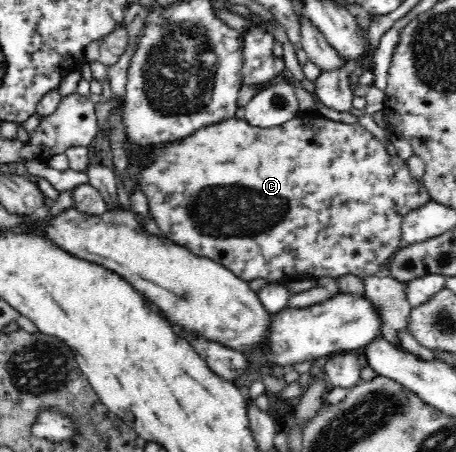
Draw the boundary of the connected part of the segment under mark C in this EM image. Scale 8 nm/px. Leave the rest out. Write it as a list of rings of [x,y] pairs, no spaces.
[[[299,115],[285,124],[271,128],[251,126],[245,119],[229,118],[225,122],[205,126],[193,136],[157,146],[157,157],[150,159],[150,166],[144,169],[142,178],[143,191],[147,196],[151,217],[157,222],[162,235],[169,241],[183,246],[199,258],[213,259],[221,266],[231,270],[237,278],[249,282],[263,278],[268,282],[286,280],[312,275],[315,277],[339,277],[354,274],[358,277],[384,272],[388,260],[399,249],[401,226],[405,215],[432,201],[430,193],[421,180],[417,180],[407,166],[406,160],[391,154],[383,142],[358,123],[346,123],[331,120],[325,116],[309,117]]]

